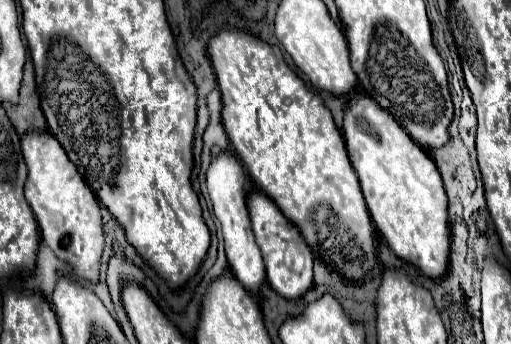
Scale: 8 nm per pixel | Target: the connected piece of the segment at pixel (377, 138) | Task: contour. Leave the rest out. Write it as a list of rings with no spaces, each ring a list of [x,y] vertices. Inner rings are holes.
[[[363,95],[349,101],[343,135],[371,219],[389,249],[397,257],[417,265],[423,275],[433,279],[443,277],[449,263],[451,237],[447,193],[433,159],[407,137],[407,131],[385,109]]]

